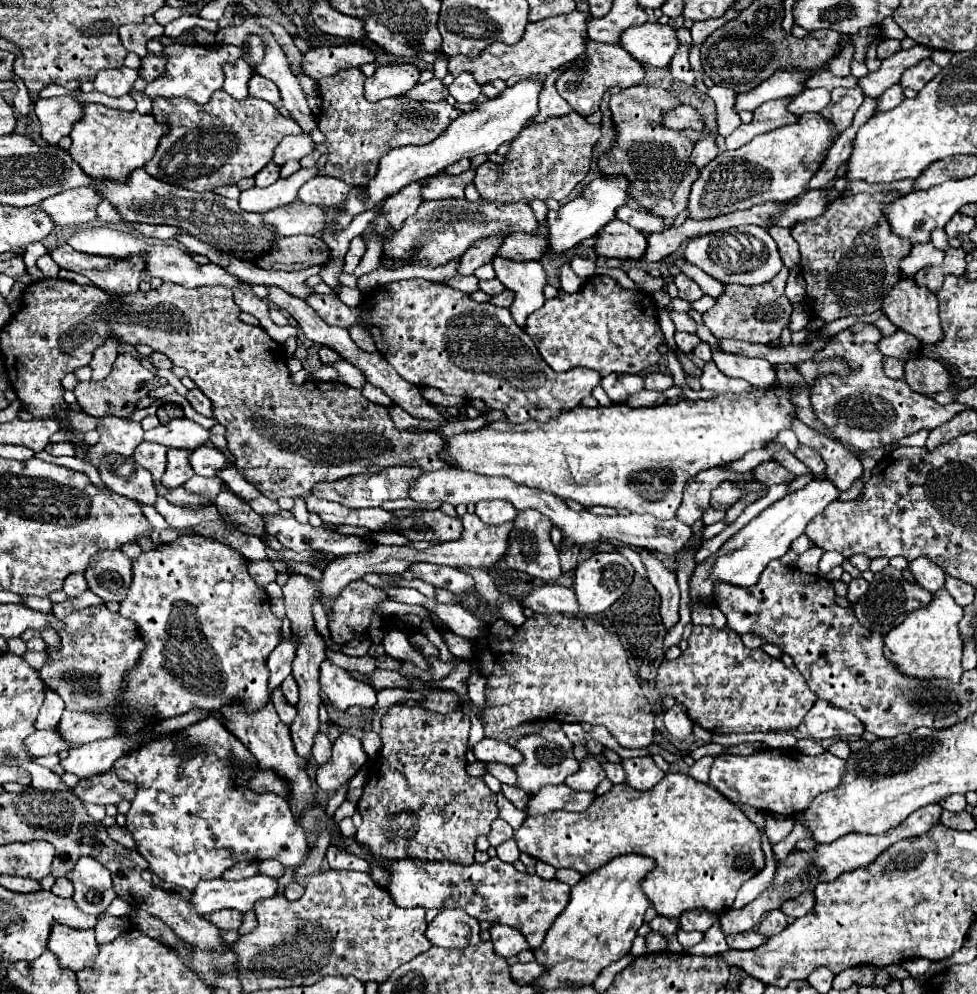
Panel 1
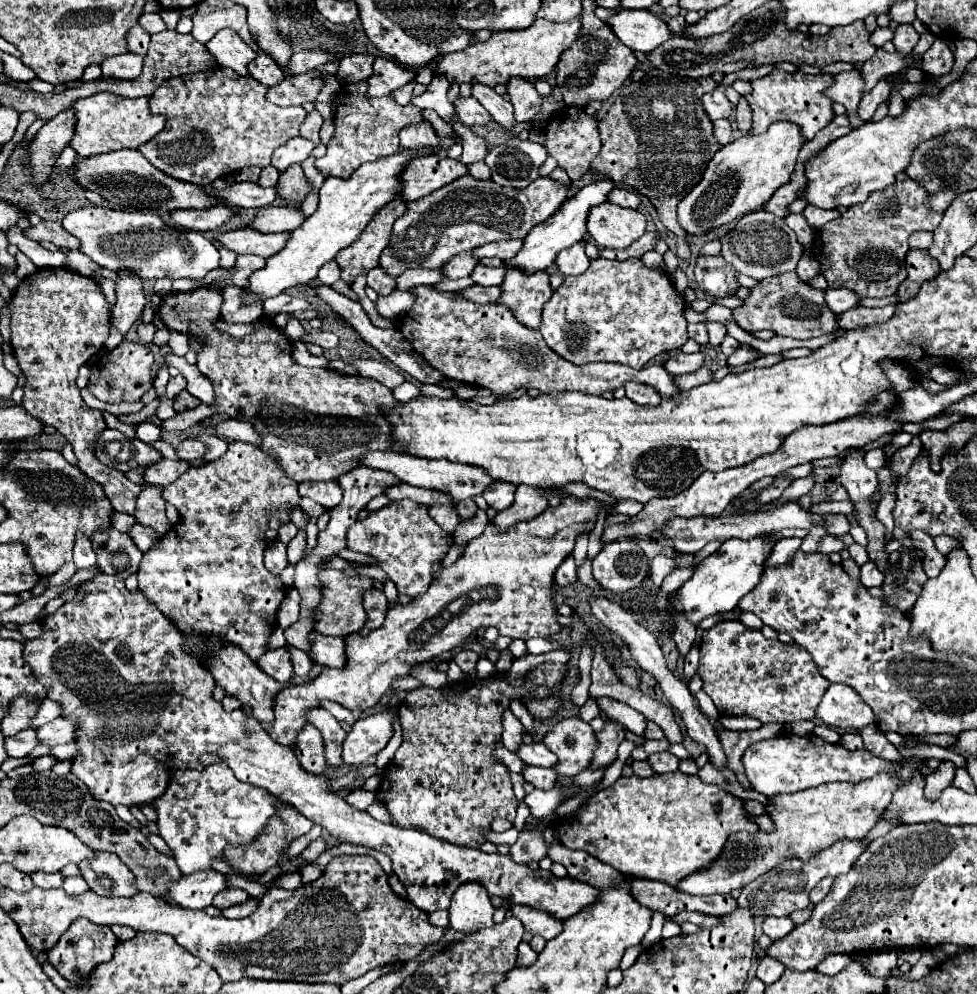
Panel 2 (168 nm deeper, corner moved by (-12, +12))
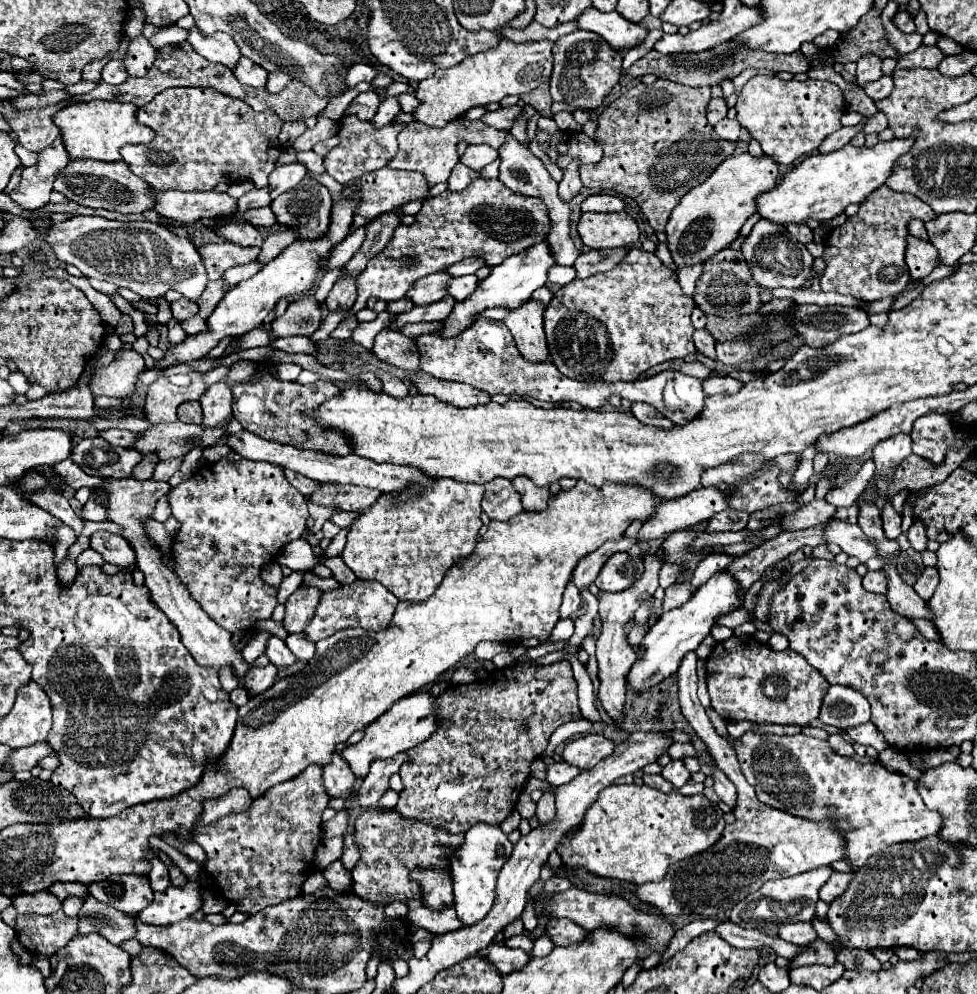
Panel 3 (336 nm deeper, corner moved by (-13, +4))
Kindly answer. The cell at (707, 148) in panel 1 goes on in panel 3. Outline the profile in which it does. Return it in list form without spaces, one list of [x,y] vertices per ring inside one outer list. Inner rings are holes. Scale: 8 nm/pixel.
[[[721,120],[717,126],[715,126],[715,132],[723,138],[723,140],[731,140],[731,142],[737,142],[739,136],[741,136],[741,124],[737,120]]]

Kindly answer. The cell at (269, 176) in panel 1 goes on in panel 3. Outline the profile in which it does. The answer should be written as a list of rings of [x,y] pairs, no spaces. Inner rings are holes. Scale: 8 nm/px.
[[[253,188],[251,192],[247,192],[245,196],[241,196],[237,200],[237,212],[245,212],[245,210],[251,210],[251,208],[261,208],[261,206],[267,206],[271,200],[269,200],[269,190],[267,188]]]

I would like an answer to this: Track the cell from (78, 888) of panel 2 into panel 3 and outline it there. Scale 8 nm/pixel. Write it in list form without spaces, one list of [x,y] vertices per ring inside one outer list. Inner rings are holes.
[[[69,896],[69,898],[63,902],[63,912],[65,912],[67,916],[77,916],[79,910],[81,910],[81,906],[83,906],[83,900],[81,900],[81,898]]]

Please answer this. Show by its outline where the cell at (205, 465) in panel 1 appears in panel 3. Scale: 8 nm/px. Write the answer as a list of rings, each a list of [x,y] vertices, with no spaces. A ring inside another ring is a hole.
[[[177,458],[177,460],[165,460],[165,462],[159,462],[157,466],[155,466],[155,474],[153,474],[153,480],[169,480],[177,470],[179,470],[179,464],[181,464],[181,460]]]

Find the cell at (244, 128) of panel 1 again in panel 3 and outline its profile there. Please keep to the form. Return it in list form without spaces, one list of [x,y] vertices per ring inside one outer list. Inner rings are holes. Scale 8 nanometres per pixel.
[[[169,88],[169,90],[163,90],[161,94],[157,94],[153,98],[153,102],[141,106],[137,110],[137,122],[139,124],[145,124],[149,126],[153,132],[155,132],[155,138],[149,142],[149,144],[137,144],[137,146],[123,146],[121,148],[121,156],[123,156],[123,162],[129,164],[129,170],[143,178],[153,190],[157,192],[165,192],[165,190],[179,190],[179,192],[205,192],[205,190],[213,190],[219,182],[237,182],[237,178],[245,178],[245,180],[251,180],[255,184],[255,188],[265,188],[267,186],[267,178],[269,178],[269,172],[275,168],[275,160],[277,156],[281,154],[281,144],[277,140],[279,136],[279,130],[283,126],[283,120],[277,118],[273,112],[255,112],[251,106],[247,106],[245,102],[237,100],[237,98],[231,98],[231,96],[225,96],[225,94],[219,94],[215,90],[209,90],[209,88]]]

